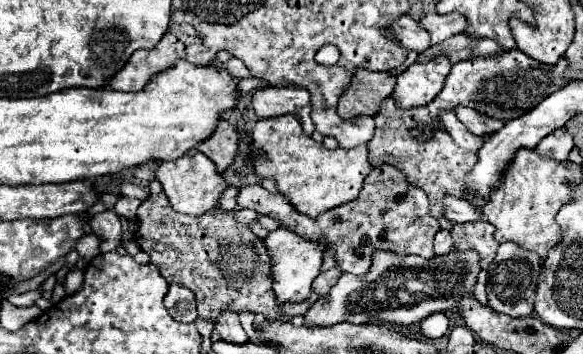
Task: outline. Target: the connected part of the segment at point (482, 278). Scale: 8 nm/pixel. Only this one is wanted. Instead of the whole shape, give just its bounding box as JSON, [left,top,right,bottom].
[474,270,488,305]

